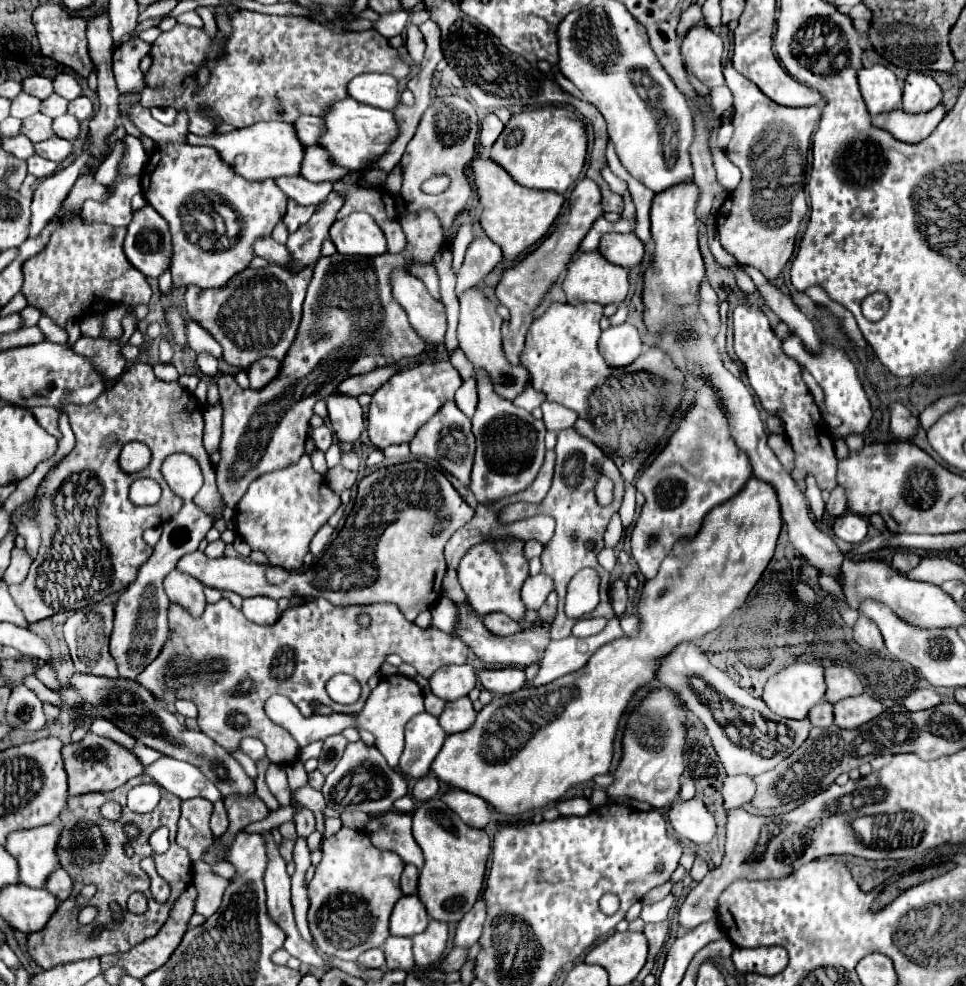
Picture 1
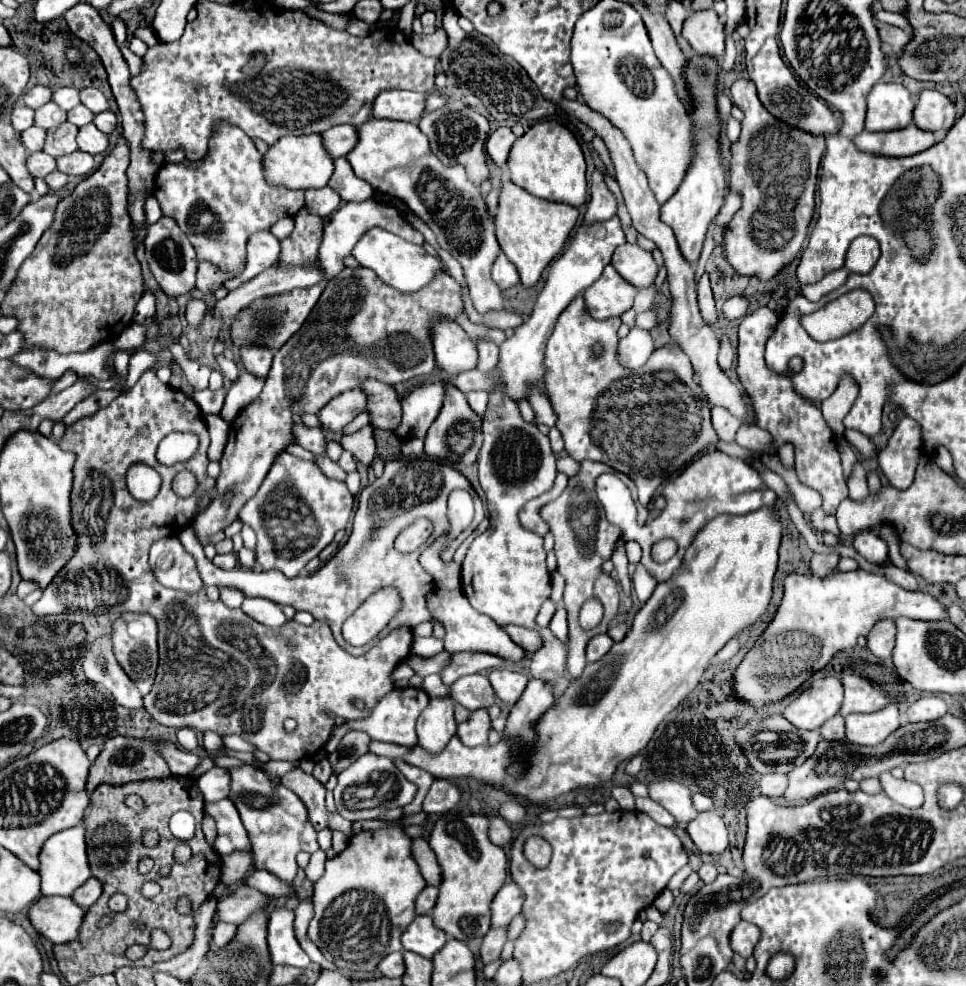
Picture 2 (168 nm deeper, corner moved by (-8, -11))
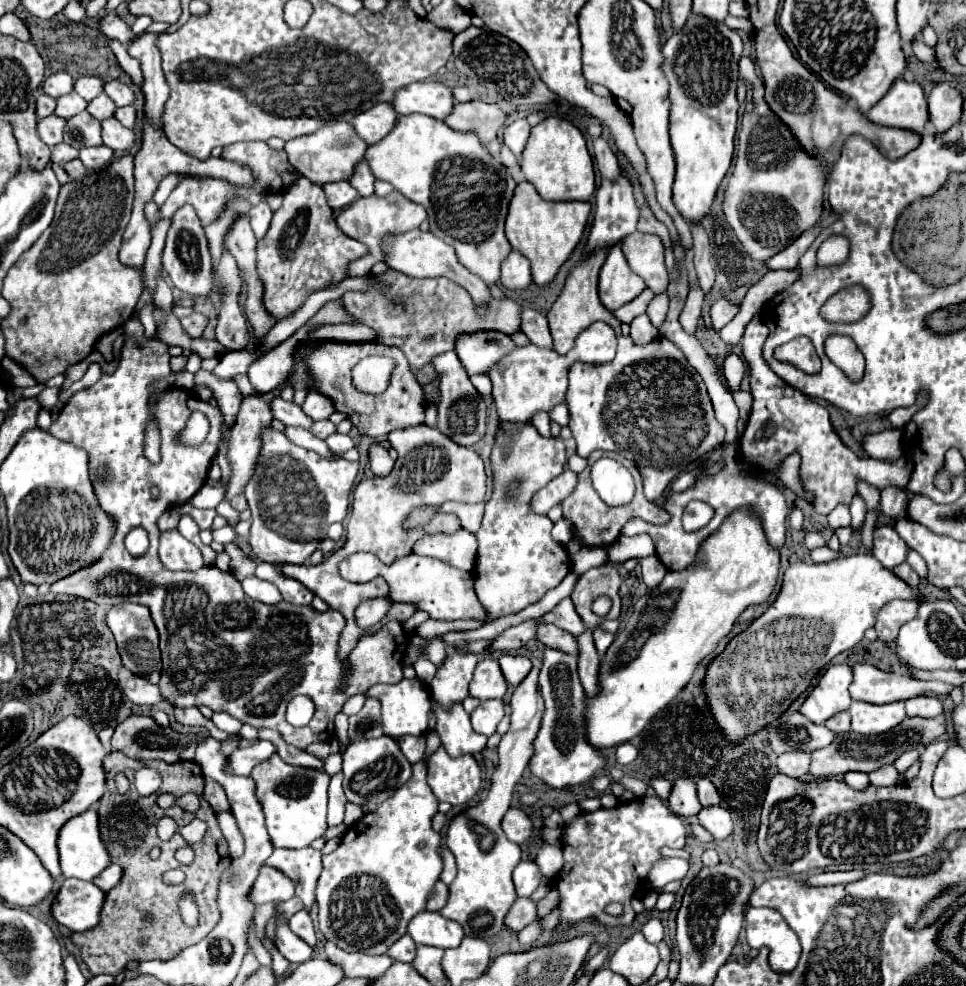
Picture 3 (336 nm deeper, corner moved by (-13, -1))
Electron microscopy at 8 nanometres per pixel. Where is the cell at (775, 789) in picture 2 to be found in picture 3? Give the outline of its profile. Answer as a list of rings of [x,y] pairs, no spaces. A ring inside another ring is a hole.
[[[784,752],[778,756],[778,770],[794,776],[794,778],[804,778],[808,774],[810,768],[810,752]]]

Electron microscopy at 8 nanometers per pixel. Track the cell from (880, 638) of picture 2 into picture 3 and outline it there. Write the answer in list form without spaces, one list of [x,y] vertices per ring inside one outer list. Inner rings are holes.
[[[892,600],[888,602],[880,614],[878,614],[878,620],[876,620],[876,634],[878,634],[878,640],[882,642],[890,642],[890,640],[896,640],[898,636],[898,630],[904,622],[912,620],[912,616],[916,616],[918,612],[918,606],[920,606],[920,600]]]

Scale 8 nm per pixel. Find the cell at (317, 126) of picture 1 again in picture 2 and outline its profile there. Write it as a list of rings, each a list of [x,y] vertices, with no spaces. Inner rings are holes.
[[[333,126],[321,134],[325,150],[331,154],[331,158],[347,156],[349,150],[353,150],[357,140],[357,128],[355,126]]]

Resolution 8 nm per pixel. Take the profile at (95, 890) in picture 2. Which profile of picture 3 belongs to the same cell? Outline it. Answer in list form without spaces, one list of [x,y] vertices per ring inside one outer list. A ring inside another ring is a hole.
[[[110,864],[100,876],[96,876],[96,880],[92,880],[92,882],[96,882],[96,886],[100,888],[100,890],[104,890],[104,892],[108,892],[110,888],[114,888],[118,882],[120,882],[120,878],[122,878],[122,868],[118,866],[118,864]]]

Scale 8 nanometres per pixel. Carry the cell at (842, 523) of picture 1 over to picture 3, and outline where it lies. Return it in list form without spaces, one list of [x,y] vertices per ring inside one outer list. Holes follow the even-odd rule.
[[[878,526],[874,532],[874,550],[872,554],[884,564],[884,568],[894,568],[906,560],[908,546],[898,536],[892,526]]]

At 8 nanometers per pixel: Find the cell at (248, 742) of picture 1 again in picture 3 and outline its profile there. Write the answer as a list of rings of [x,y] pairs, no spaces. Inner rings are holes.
[[[214,712],[210,720],[214,722],[216,728],[220,728],[220,730],[224,730],[228,734],[238,734],[240,726],[242,726],[240,720],[236,720],[236,718],[232,718],[230,714],[224,714],[224,712]]]

